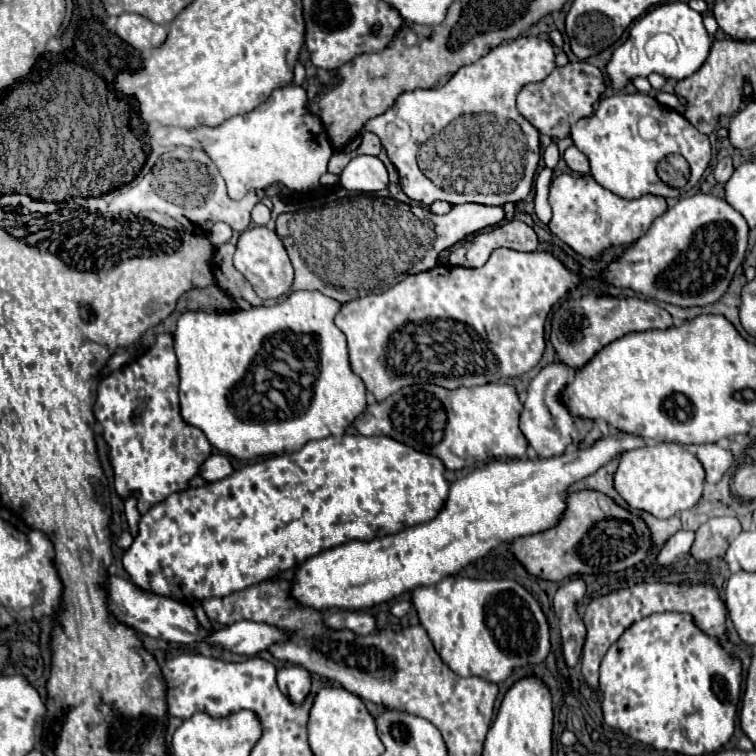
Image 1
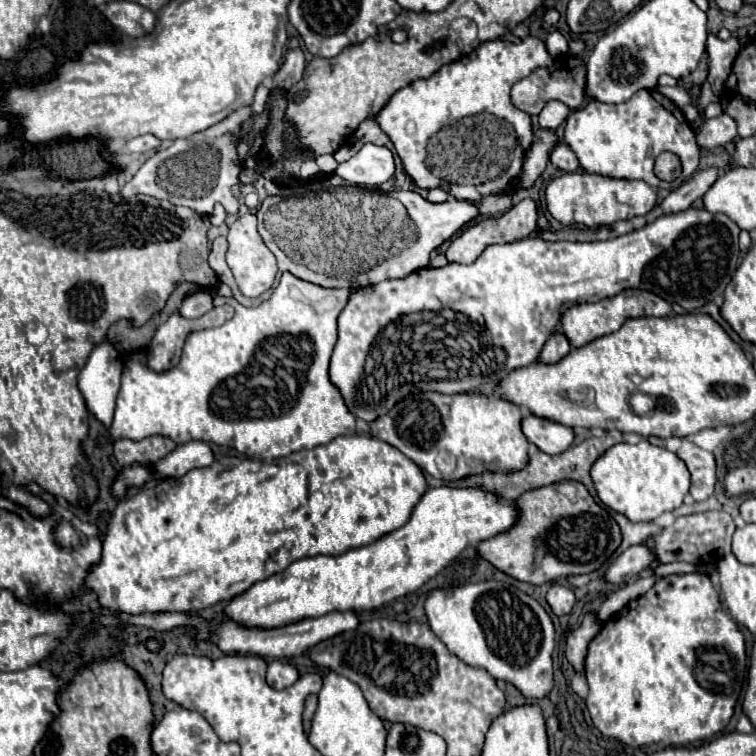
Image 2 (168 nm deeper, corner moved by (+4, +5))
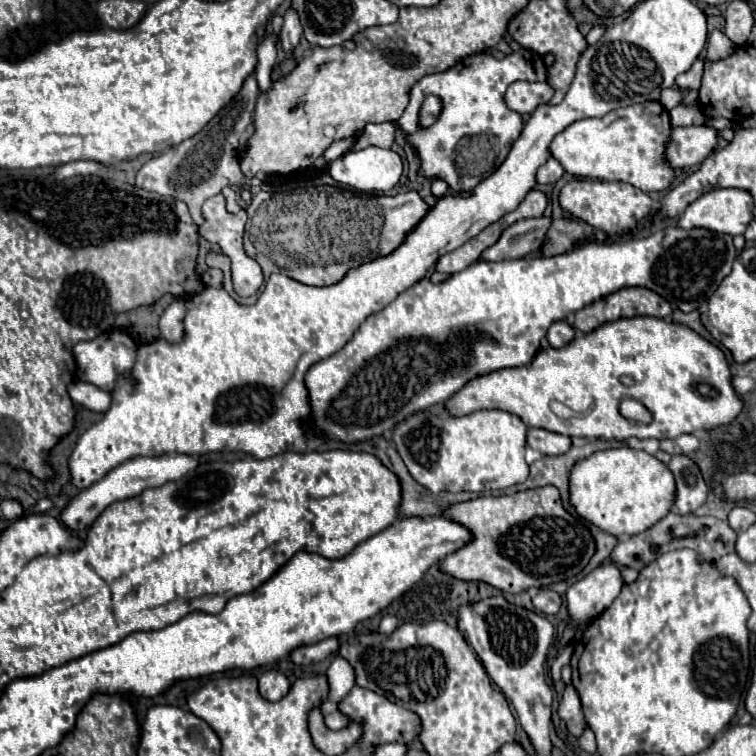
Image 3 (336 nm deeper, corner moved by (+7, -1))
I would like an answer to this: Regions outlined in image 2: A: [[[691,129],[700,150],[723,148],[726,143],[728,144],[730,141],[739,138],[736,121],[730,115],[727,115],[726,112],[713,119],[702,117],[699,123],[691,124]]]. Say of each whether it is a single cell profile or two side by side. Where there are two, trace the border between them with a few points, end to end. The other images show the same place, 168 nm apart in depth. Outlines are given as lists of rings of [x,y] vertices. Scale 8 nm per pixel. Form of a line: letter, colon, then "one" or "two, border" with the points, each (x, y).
A: one

